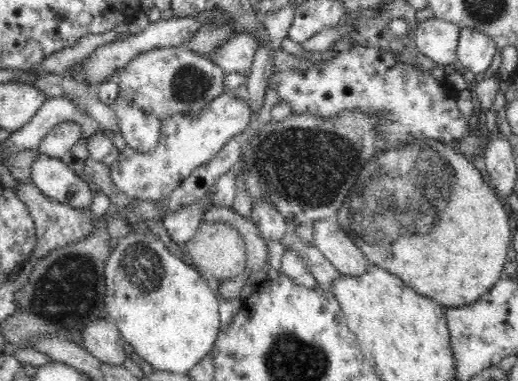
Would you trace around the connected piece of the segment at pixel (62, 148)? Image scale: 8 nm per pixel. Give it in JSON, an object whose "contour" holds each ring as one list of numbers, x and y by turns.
{"contour":[[73,121,59,123,51,128,37,148,43,155,61,158,82,136,83,132,79,123]]}

